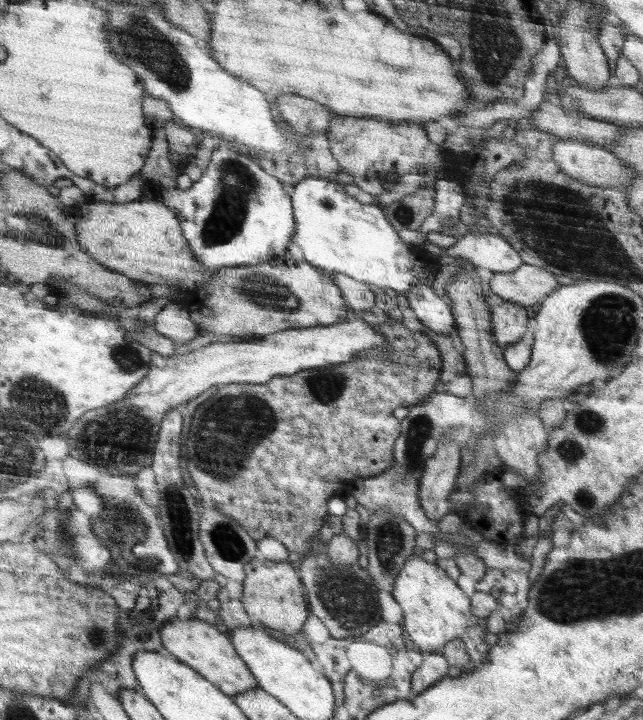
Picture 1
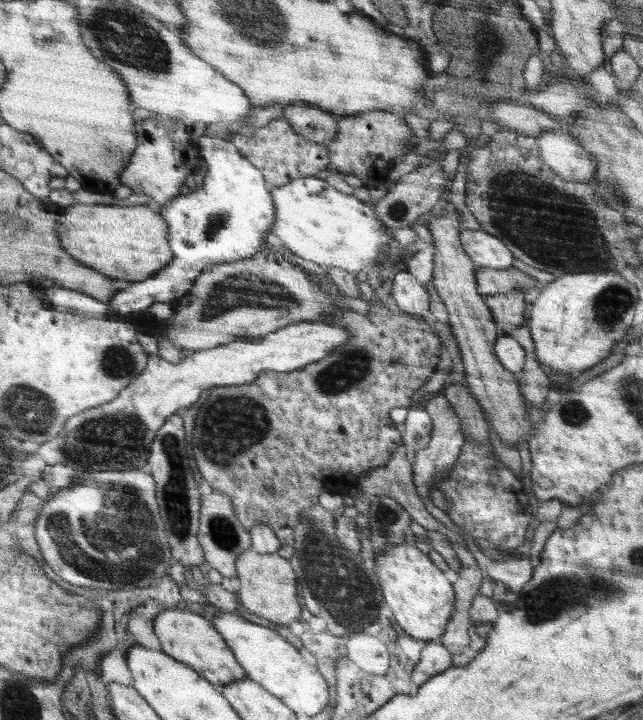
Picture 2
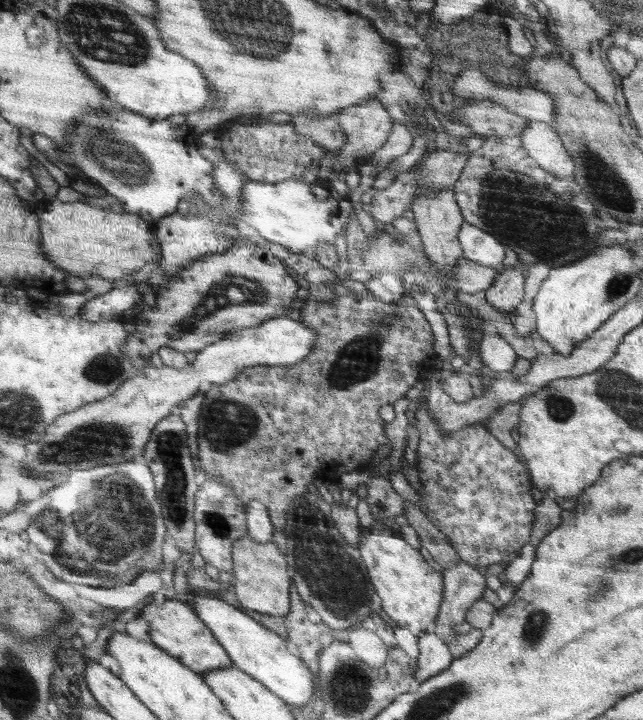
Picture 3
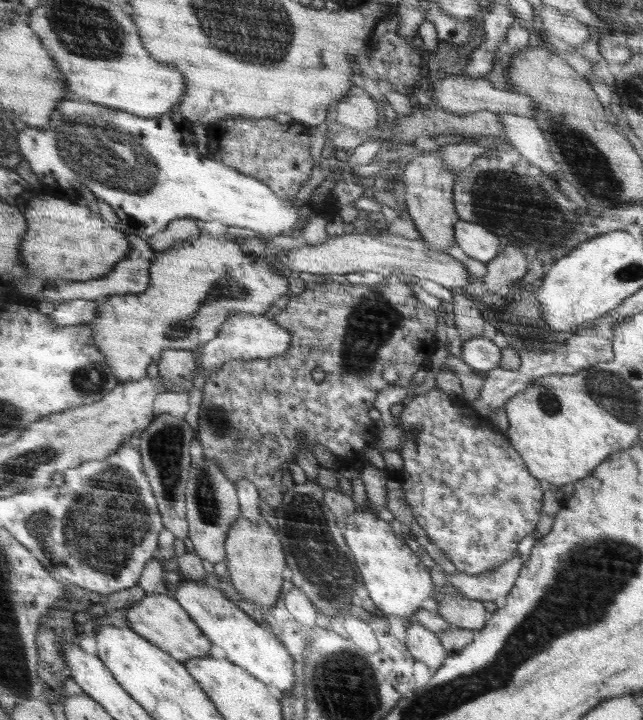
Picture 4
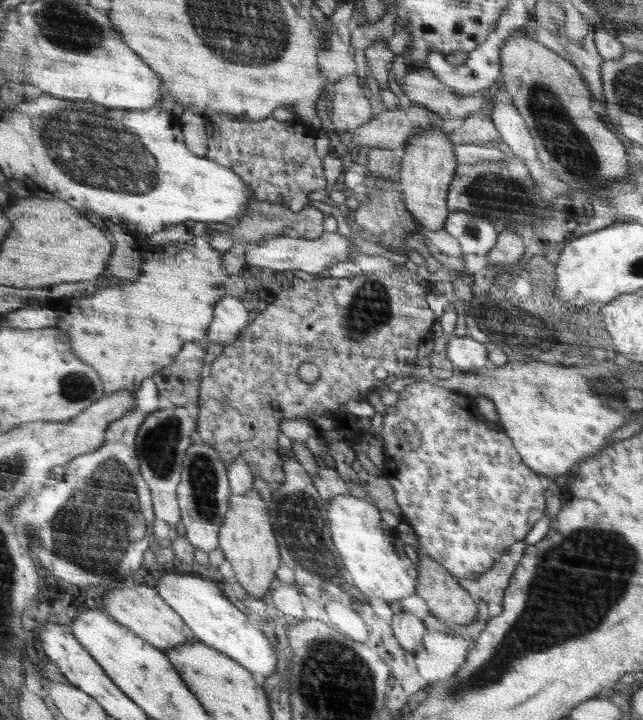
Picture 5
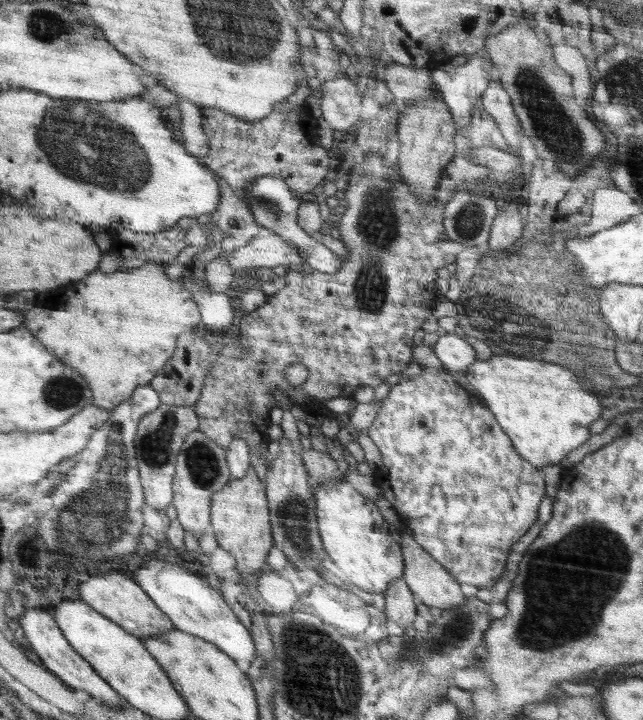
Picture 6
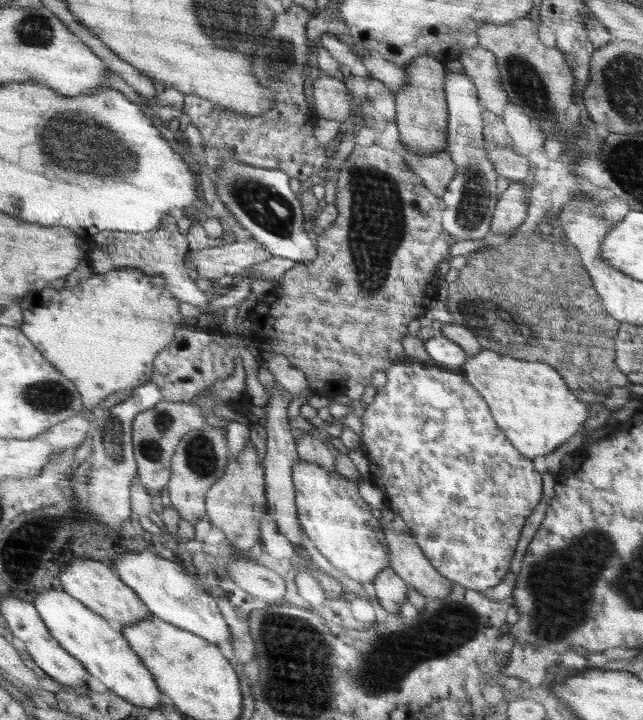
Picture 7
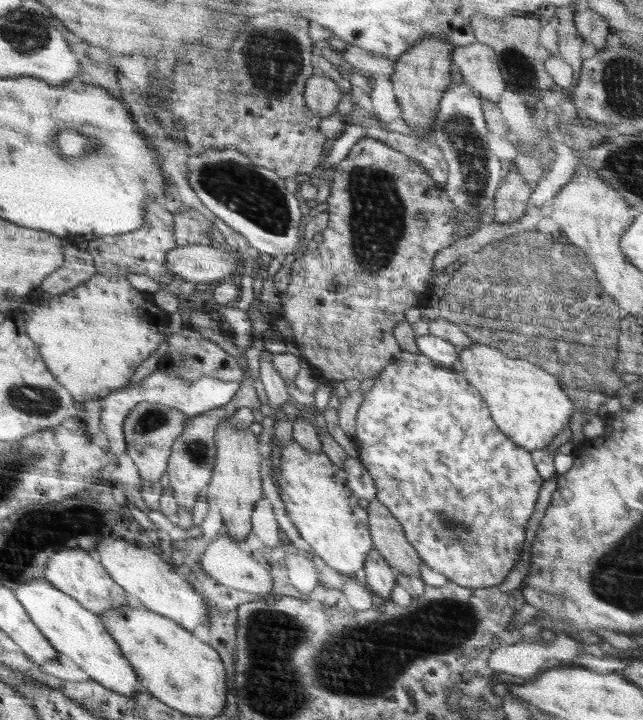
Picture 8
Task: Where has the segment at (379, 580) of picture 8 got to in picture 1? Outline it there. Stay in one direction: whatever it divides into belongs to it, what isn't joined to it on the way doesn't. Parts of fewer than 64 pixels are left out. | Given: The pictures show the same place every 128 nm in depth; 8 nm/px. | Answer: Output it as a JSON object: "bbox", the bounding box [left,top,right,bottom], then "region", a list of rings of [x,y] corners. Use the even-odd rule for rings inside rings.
{"bbox":[410,652,449,699],"region":[[[423,652],[422,664],[412,673],[410,699],[423,690],[446,678],[449,674],[449,662],[440,652]]]}

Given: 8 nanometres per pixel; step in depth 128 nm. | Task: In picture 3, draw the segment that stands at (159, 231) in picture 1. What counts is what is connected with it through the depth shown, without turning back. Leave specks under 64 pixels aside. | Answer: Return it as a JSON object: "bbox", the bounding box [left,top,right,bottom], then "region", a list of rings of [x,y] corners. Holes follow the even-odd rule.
{"bbox":[39,200,161,281],"region":[[[51,200],[48,208],[39,216],[44,236],[46,258],[78,278],[100,276],[108,281],[134,274],[145,264],[161,258],[155,228],[139,214],[114,212],[102,208],[92,208],[84,202],[61,202]]]}

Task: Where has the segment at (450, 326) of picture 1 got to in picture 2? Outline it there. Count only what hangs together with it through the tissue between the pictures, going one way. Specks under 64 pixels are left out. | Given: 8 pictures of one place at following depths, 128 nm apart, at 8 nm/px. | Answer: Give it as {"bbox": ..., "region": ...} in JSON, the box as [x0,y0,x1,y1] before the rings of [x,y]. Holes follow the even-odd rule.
{"bbox":[390,267,429,317],"region":[[[402,267],[391,275],[391,281],[390,296],[399,310],[426,317],[429,310],[426,287]]]}

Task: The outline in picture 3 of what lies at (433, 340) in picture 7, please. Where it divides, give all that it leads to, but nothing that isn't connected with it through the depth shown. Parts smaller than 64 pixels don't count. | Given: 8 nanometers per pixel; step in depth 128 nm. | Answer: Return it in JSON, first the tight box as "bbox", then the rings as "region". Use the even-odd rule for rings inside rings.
{"bbox":[477,336,518,374],"region":[[[486,336],[477,346],[479,360],[494,374],[511,370],[518,356],[512,346],[500,336]]]}

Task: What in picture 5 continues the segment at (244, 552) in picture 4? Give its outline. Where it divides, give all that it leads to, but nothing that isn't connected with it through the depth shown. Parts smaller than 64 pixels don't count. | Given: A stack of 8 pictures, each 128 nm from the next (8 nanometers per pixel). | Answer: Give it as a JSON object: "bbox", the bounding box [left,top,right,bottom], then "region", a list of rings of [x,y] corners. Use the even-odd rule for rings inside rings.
{"bbox":[219,487,280,598],"region":[[[250,487],[243,495],[232,495],[232,510],[228,512],[228,518],[224,518],[224,526],[220,525],[219,547],[226,560],[231,564],[236,573],[238,584],[256,598],[270,592],[270,582],[274,580],[274,574],[280,566],[280,549],[278,536],[272,532],[274,526],[270,526],[270,519],[266,516],[268,506],[258,496],[255,487]]]}

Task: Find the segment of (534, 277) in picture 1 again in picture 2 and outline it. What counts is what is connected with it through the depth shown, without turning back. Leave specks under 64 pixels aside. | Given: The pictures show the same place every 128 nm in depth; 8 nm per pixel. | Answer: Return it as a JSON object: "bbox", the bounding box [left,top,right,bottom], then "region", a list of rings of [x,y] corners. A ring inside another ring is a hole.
{"bbox":[475,266,538,296],"region":[[[513,266],[503,269],[480,267],[475,272],[475,277],[478,278],[479,293],[485,296],[510,291],[525,293],[535,286],[538,288],[536,278],[526,275]]]}

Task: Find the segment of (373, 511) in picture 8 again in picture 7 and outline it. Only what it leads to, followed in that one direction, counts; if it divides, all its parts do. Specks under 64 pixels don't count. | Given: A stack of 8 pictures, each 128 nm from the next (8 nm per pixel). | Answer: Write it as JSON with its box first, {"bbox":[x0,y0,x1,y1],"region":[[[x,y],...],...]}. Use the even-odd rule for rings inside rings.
{"bbox":[380,508,454,600],"region":[[[389,508],[380,510],[380,526],[383,526],[382,534],[387,542],[387,553],[390,568],[399,575],[411,589],[417,590],[426,597],[432,597],[433,600],[444,599],[454,588],[454,582],[444,579],[440,572],[432,566],[430,559],[426,557],[415,538],[412,538],[411,531],[406,522],[399,518],[398,514]]]}

